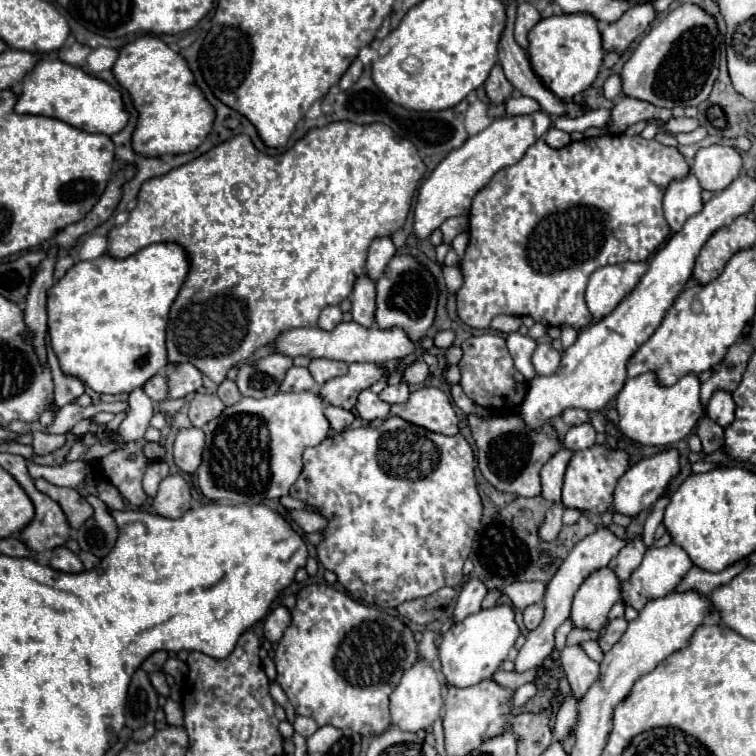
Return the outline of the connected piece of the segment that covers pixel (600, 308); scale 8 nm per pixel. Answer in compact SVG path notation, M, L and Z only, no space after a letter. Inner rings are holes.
M624 262L598 268L590 276L586 288L586 304L590 314L596 320L608 316L618 306L618 302L638 284L646 270L646 262Z

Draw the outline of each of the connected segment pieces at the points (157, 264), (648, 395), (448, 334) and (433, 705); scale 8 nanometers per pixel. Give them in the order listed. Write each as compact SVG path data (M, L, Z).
M158 242L158 244L150 244L146 248L142 248L140 252L128 256L128 258L114 258L110 254L102 254L96 260L80 260L76 262L62 280L58 280L50 290L48 290L48 330L50 330L50 340L52 340L52 348L58 354L60 366L64 370L64 374L72 374L78 376L86 386L90 386L94 392L98 394L120 394L120 392L132 392L134 388L142 388L144 382L148 378L152 378L154 374L158 374L164 364L168 364L168 356L166 356L166 324L168 324L168 312L188 276L190 270L190 260L186 250L176 244L176 242Z
M644 372L636 378L628 378L618 392L616 410L620 414L620 432L644 446L668 446L686 438L698 420L704 416L700 402L700 380L696 374L682 376L672 386L662 386L656 372Z
M440 330L436 336L434 336L434 342L438 348L448 348L452 346L456 340L456 332L454 330Z
M418 660L408 672L404 672L400 684L390 696L390 712L392 712L392 724L398 726L404 732L420 732L428 730L438 718L442 710L442 684L438 680L438 674L432 666Z

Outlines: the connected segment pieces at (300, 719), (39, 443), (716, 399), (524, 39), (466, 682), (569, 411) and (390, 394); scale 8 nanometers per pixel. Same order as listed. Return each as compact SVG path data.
M296 716L296 720L294 720L294 730L296 730L298 734L302 734L304 738L308 738L308 736L312 736L312 734L318 730L318 724L316 724L312 718L308 718L308 716Z
M34 432L32 448L34 448L34 454L50 454L56 448L64 446L64 442L66 442L64 436L54 436L54 434L46 434L46 432Z
M718 390L706 408L706 416L712 418L716 424L720 424L722 428L730 426L734 422L734 402L732 402L732 394L730 392L722 392Z
M522 2L518 6L518 14L516 14L516 28L514 28L514 36L516 42L526 50L528 48L528 32L532 30L532 26L540 20L540 12L532 6Z
M496 604L488 610L470 614L462 622L452 624L450 630L442 636L440 644L442 674L446 678L446 684L464 688L464 686L474 686L484 678L490 678L498 670L498 666L508 658L508 652L518 636L520 636L520 626L516 622L514 608L508 604Z
M566 408L562 412L562 420L570 426L576 426L576 424L582 424L582 422L588 422L588 412L586 410L580 410L580 408Z
M398 382L398 384L388 384L382 392L380 392L380 398L388 404L400 404L400 402L406 402L410 396L410 388L406 382Z

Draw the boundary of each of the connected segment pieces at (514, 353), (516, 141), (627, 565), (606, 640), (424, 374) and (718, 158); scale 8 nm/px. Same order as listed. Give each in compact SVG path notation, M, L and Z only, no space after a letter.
M520 332L508 334L506 342L508 342L508 350L510 350L510 356L514 360L516 370L530 382L536 376L536 372L534 372L534 368L530 364L530 358L532 358L532 352L536 348L536 342L530 336L522 336Z
M544 110L524 116L504 116L494 120L486 130L470 136L460 148L452 150L420 186L418 202L414 210L414 232L426 238L436 230L446 218L468 216L474 194L488 184L488 180L502 168L512 166L522 160L526 150L538 142L550 128L554 120Z
M632 538L622 550L620 550L620 554L612 560L612 570L614 570L614 574L616 574L616 578L620 580L620 582L626 582L630 576L632 576L632 572L640 566L640 562L642 562L642 558L644 558L644 552L646 552L646 548L644 548L644 544L642 544L642 538Z
M614 618L614 620L608 622L608 626L606 626L602 638L598 640L598 642L600 642L600 648L602 648L604 654L606 654L606 652L620 640L620 636L622 636L624 630L626 630L626 626L628 626L628 622L626 622L624 618Z
M414 362L406 372L404 372L404 380L410 384L420 384L428 378L428 366L424 362Z
M708 146L700 148L694 166L694 176L698 178L700 186L710 192L724 190L736 176L742 172L742 156L734 146Z

